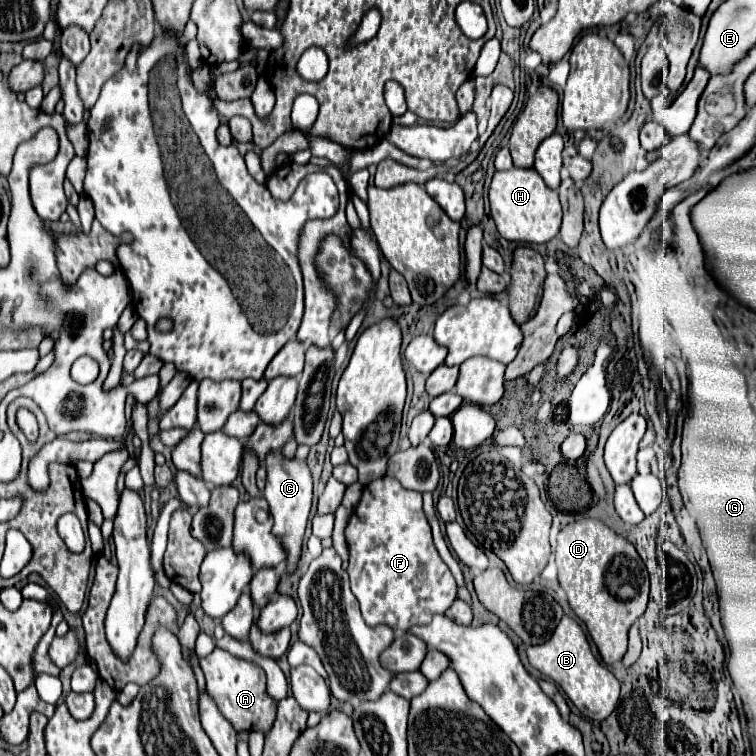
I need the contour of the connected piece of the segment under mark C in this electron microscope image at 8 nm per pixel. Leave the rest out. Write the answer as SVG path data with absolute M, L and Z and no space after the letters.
M274 451L272 455L268 455L268 459L264 459L264 467L266 467L266 489L264 489L264 497L270 505L270 515L274 519L274 527L272 533L282 537L282 543L288 549L288 559L286 559L286 569L292 571L298 563L300 557L300 547L302 547L302 535L306 529L306 521L310 515L310 507L312 507L312 473L306 461L298 461L294 459L286 459L282 455L282 451Z

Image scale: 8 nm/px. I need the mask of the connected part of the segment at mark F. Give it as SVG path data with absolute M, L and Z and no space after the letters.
M386 475L364 487L362 499L346 527L346 541L350 549L350 587L360 603L362 617L370 627L388 625L394 631L406 633L414 625L430 623L432 615L446 613L458 597L456 581L434 547L432 531L422 509L422 495L418 491L408 491L400 487L396 479Z

